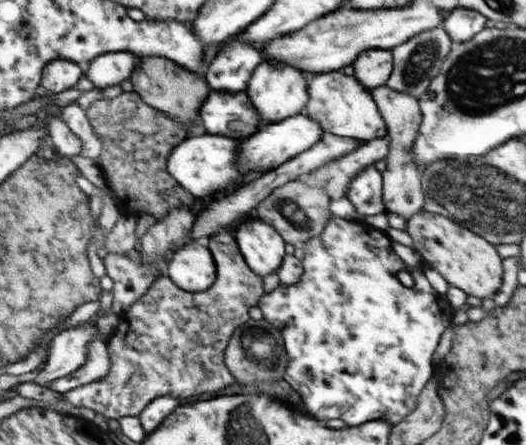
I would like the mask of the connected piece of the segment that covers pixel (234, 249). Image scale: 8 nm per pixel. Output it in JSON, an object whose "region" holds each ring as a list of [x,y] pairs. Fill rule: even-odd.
{"region":[[[221,231],[209,238],[208,246],[210,250],[214,250],[214,258],[218,258],[218,282],[214,282],[210,290],[190,294],[178,288],[178,285],[165,275],[157,278],[148,291],[120,316],[120,323],[110,341],[112,372],[100,382],[64,393],[65,400],[78,407],[91,408],[109,419],[120,420],[128,416],[138,417],[145,406],[158,397],[190,398],[200,396],[204,392],[218,392],[234,384],[234,375],[230,376],[225,364],[225,350],[234,330],[249,320],[248,310],[257,306],[265,296],[263,276],[255,274],[248,266],[234,236]]]}

